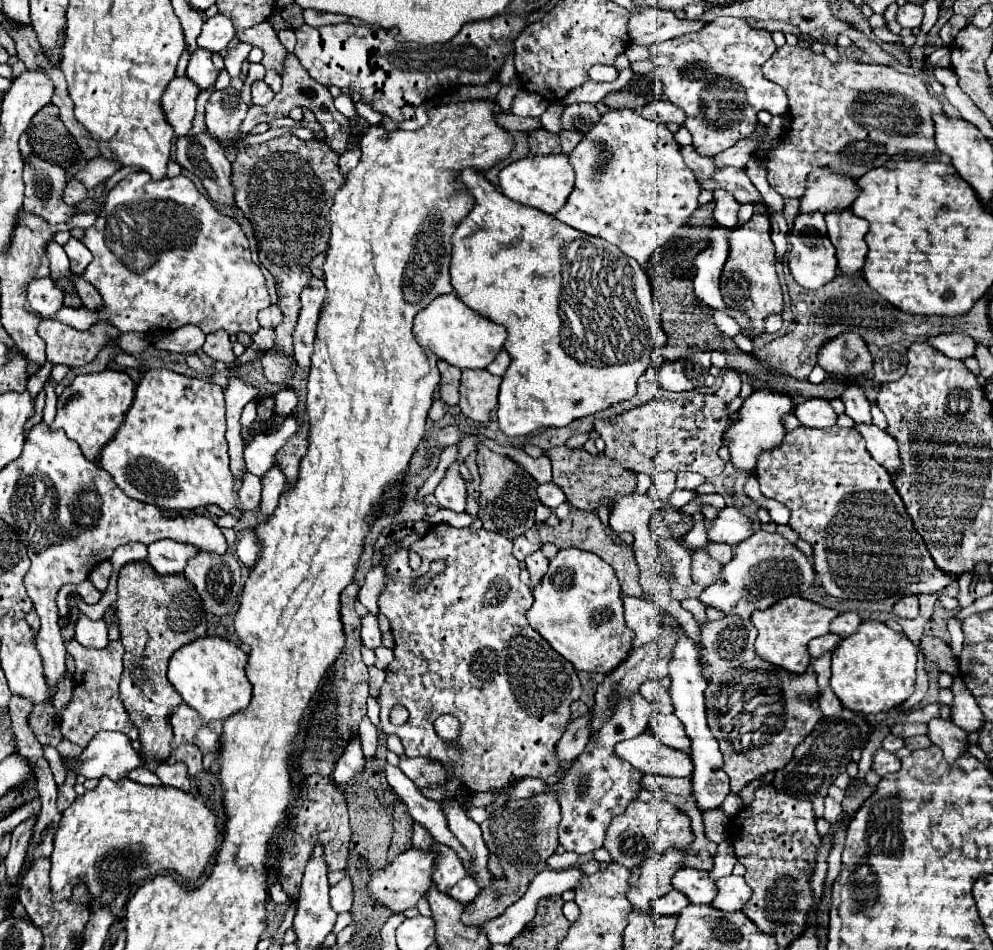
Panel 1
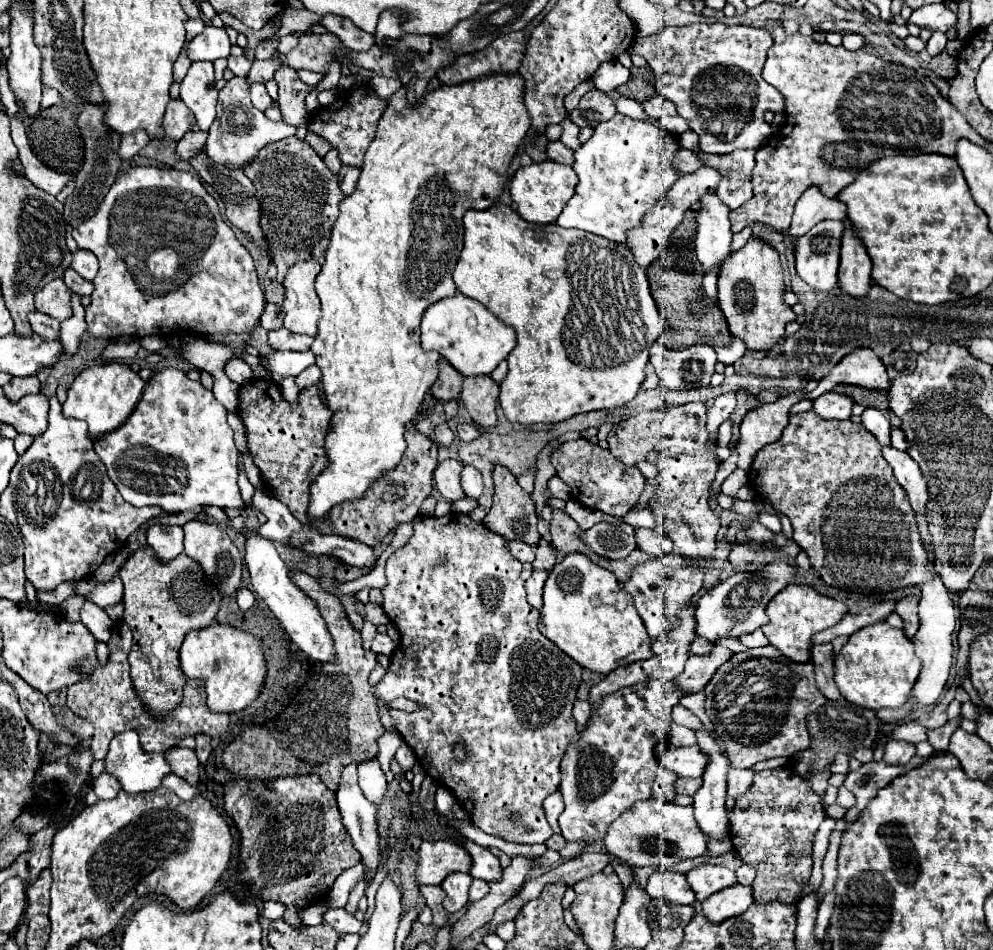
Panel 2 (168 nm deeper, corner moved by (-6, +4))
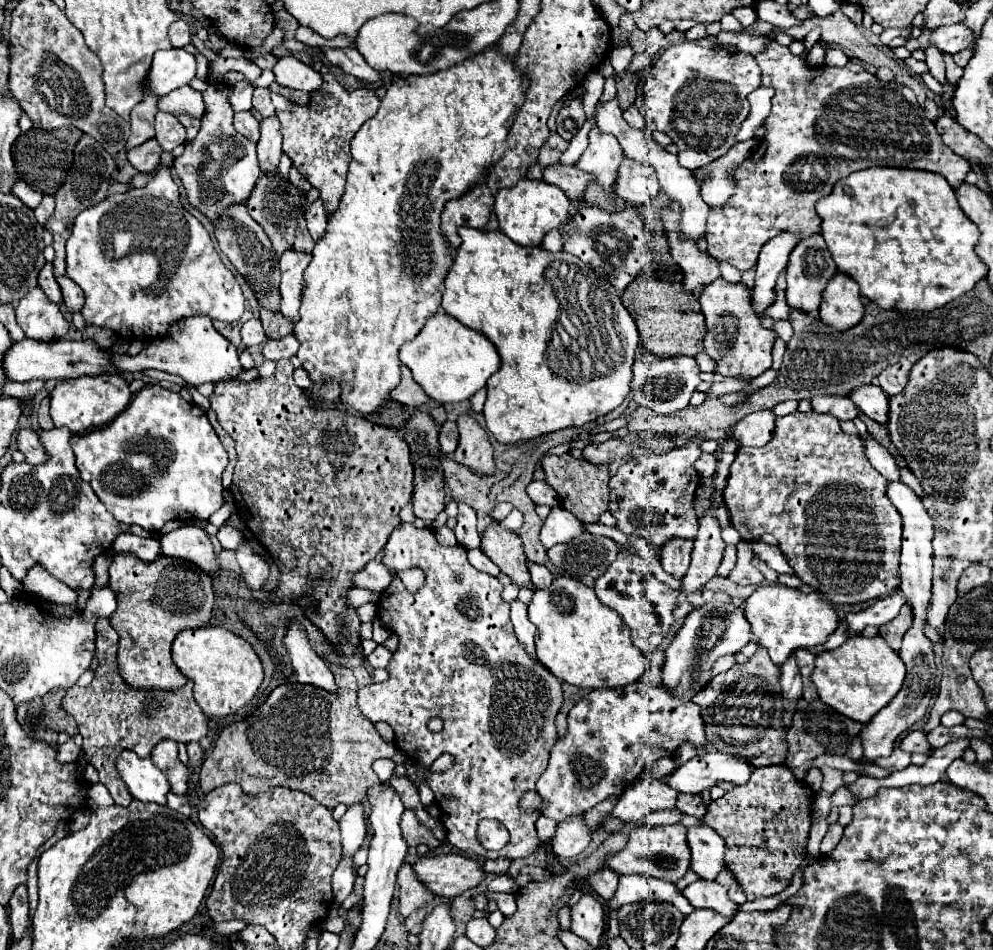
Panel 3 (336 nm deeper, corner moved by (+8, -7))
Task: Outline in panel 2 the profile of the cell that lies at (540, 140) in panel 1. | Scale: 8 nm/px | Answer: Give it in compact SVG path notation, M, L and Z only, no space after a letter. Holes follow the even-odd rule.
M555 140L547 146L547 158L561 164L573 164L573 150L567 148L561 140Z

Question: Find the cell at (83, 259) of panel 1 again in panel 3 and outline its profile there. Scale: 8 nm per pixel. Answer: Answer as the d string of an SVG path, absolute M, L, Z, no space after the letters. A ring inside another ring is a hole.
M57 277L57 283L63 291L63 305L67 307L69 313L77 313L83 309L85 297L81 287L77 287L77 283L73 283L69 277Z

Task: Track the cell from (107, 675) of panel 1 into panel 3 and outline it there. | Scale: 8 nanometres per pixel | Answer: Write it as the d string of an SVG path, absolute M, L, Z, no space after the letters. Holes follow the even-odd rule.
M97 619L95 629L95 655L99 659L95 677L87 687L73 685L71 689L67 689L67 695L63 697L63 709L77 721L79 733L83 737L85 757L99 771L99 779L109 789L115 805L127 807L133 797L127 793L127 785L121 781L115 769L119 751L131 749L139 757L149 757L155 743L163 739L173 739L179 743L199 741L207 735L209 717L205 717L201 707L195 703L191 681L187 681L177 691L129 687L117 669L117 631L111 627L109 619Z

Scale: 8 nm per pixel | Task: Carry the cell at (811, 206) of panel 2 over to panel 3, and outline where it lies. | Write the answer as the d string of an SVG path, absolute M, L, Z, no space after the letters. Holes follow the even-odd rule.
M777 235L777 239L771 239L761 249L755 267L755 285L751 289L751 303L757 315L763 315L765 309L775 301L775 281L779 273L787 267L789 253L795 245L797 239L793 239L793 235Z

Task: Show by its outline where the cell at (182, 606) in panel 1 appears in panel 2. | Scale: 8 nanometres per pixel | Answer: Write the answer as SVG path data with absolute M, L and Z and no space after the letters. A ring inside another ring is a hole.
M149 546L131 552L119 576L125 584L123 620L133 632L133 646L129 652L131 682L149 714L163 718L179 706L187 682L183 672L179 672L179 646L187 632L213 624L221 596L205 582L203 570L195 560L183 554L163 564Z

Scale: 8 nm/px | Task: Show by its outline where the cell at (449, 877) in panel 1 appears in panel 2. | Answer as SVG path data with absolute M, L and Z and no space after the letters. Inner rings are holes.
M453 872L451 876L447 876L441 884L441 888L445 890L447 898L443 900L443 906L447 912L455 914L459 912L467 902L467 894L469 894L469 886L471 886L471 874L469 872Z

